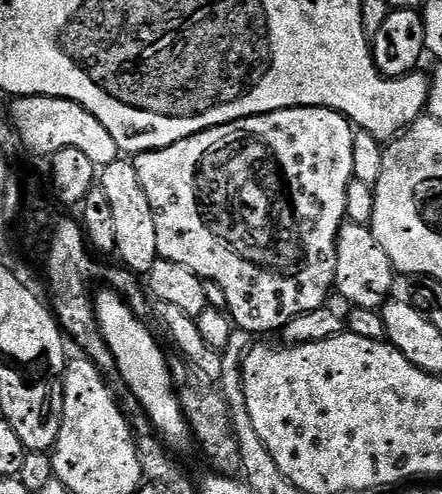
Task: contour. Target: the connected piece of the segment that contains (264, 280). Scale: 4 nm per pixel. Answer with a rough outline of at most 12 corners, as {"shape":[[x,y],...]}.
{"shape":[[253,114],[133,159],[237,329],[327,305],[355,127]]}

